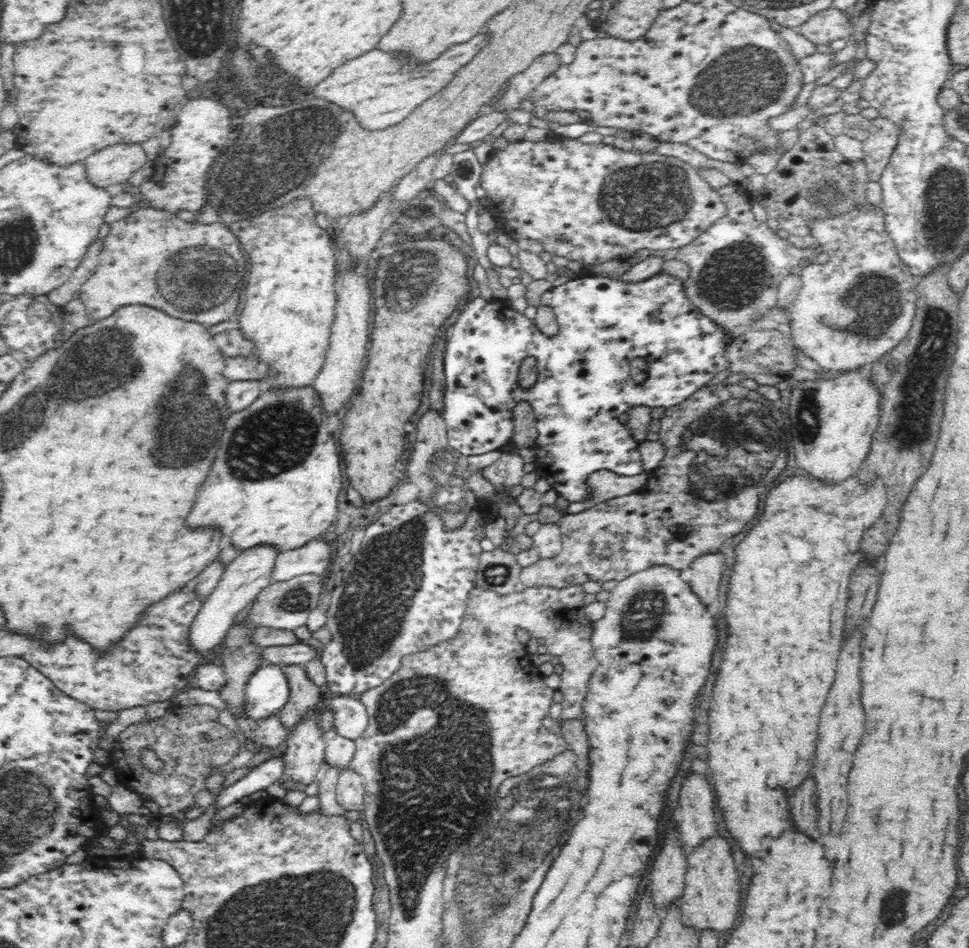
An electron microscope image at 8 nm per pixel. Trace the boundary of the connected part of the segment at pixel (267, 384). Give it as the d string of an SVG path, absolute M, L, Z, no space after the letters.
M296 198L254 216L229 225L230 231L240 239L240 244L249 260L248 276L244 289L244 308L238 313L235 322L244 338L255 344L253 354L258 362L271 368L273 375L261 381L263 390L272 388L300 388L312 384L324 364L335 319L337 295L334 282L338 275L336 268L337 252L330 244L330 236L316 224L316 210L308 198Z

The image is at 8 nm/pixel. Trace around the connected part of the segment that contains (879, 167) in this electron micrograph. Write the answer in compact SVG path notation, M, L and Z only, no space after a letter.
M877 117L871 121L870 134L872 136L863 140L863 160L868 172L874 173L874 178L876 178L886 168L891 152L898 144L900 128L886 117Z

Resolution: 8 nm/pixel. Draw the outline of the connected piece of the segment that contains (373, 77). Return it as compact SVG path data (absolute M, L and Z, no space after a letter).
M478 34L466 44L456 44L448 48L448 52L444 52L438 60L432 60L424 66L410 68L408 72L402 72L402 56L392 60L392 54L372 50L336 68L336 72L332 72L328 80L322 80L314 88L314 96L344 108L346 112L350 110L364 130L382 130L398 124L418 104L432 98L436 92L441 92L442 88L446 88L448 82L452 81L452 76L464 64L468 64L484 46L488 46L488 40L490 38L486 34Z

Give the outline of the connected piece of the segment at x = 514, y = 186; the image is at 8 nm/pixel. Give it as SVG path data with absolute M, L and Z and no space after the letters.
M556 134L548 136L544 140L538 142L530 142L526 140L515 143L508 142L504 149L493 151L489 159L482 164L482 174L478 180L478 186L481 185L484 190L487 190L488 198L492 200L494 210L490 210L492 216L498 216L504 220L505 226L502 228L506 234L512 238L527 238L536 240L543 246L543 250L560 256L568 261L578 261L583 265L599 265L610 260L626 260L634 256L638 250L646 248L646 250L668 250L669 248L681 249L683 246L690 244L700 233L704 232L709 226L712 226L716 221L726 216L727 208L720 198L717 190L712 189L704 176L696 174L686 168L686 172L682 170L684 161L671 157L662 156L654 151L626 151L614 147L614 145L605 143L584 144L578 139L565 139Z

